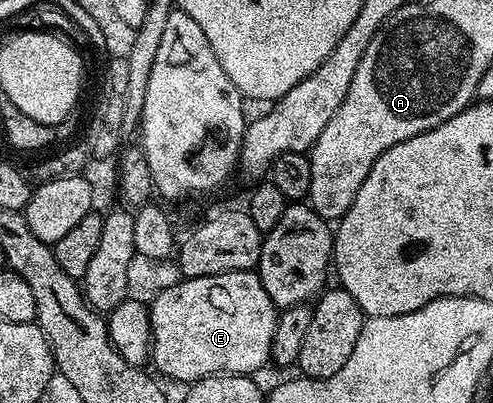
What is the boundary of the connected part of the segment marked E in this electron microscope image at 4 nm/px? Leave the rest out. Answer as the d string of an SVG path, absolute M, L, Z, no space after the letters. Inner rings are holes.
M255 270L183 278L149 302L150 361L175 382L200 382L214 374L254 375L271 362L277 308Z

